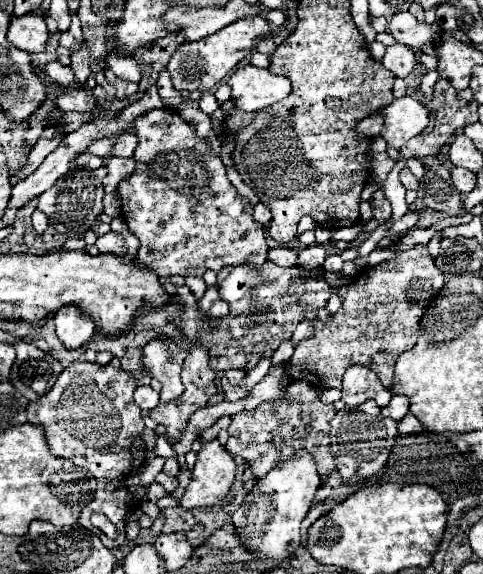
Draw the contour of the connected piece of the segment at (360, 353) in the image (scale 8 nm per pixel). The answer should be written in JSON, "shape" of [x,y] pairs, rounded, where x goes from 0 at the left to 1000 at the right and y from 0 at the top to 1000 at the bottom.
{"shape":[[[857,429],[841,439],[820,443],[812,451],[799,453],[768,467],[749,470],[729,498],[700,502],[700,509],[712,516],[712,526],[704,540],[683,554],[683,564],[671,564],[667,557],[650,557],[650,589],[625,592],[600,631],[559,645],[518,683],[513,693],[493,697],[493,700],[472,700],[460,697],[455,704],[443,707],[422,707],[398,721],[389,732],[385,746],[377,749],[381,756],[360,770],[348,767],[352,777],[369,787],[369,805],[381,812],[381,791],[393,787],[398,770],[410,763],[410,749],[427,749],[431,742],[443,742],[443,735],[464,725],[464,721],[493,721],[501,714],[522,714],[538,700],[551,697],[571,697],[588,693],[592,679],[584,679],[580,659],[592,652],[605,666],[609,662],[629,662],[654,676],[704,676],[708,672],[708,655],[720,645],[720,638],[749,634],[762,638],[783,652],[791,669],[799,676],[812,672],[816,659],[816,634],[824,620],[849,606],[857,606],[865,592],[865,571],[870,571],[870,554],[878,540],[886,537],[886,526],[903,519],[911,502],[919,498],[919,477],[903,467],[899,453],[886,443],[882,429]]]}

